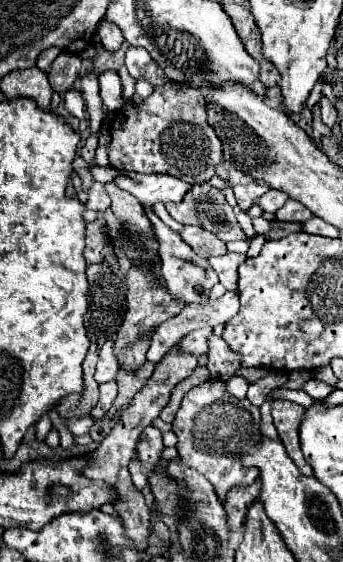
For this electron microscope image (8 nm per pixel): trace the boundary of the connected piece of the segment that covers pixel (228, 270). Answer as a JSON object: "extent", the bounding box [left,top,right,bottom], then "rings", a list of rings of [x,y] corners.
{"extent":[208,252,246,290],"rings":[[[226,252],[224,258],[212,258],[208,260],[210,266],[216,270],[220,282],[230,288],[230,290],[236,290],[238,286],[238,266],[246,260],[246,254],[232,254],[232,252]]]}

